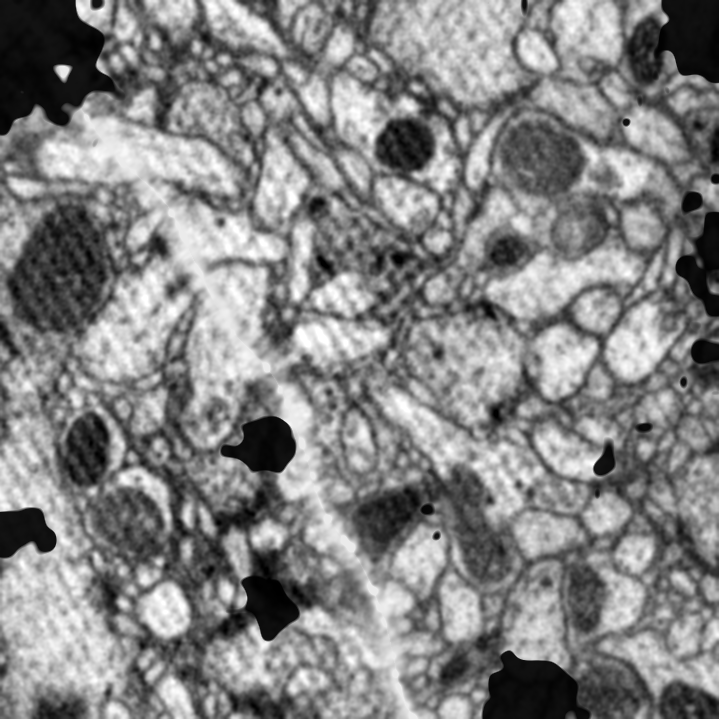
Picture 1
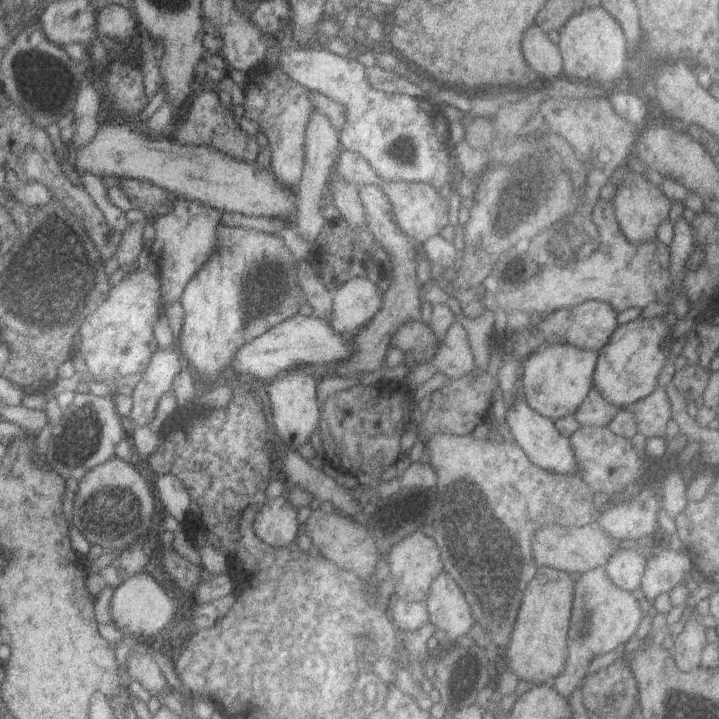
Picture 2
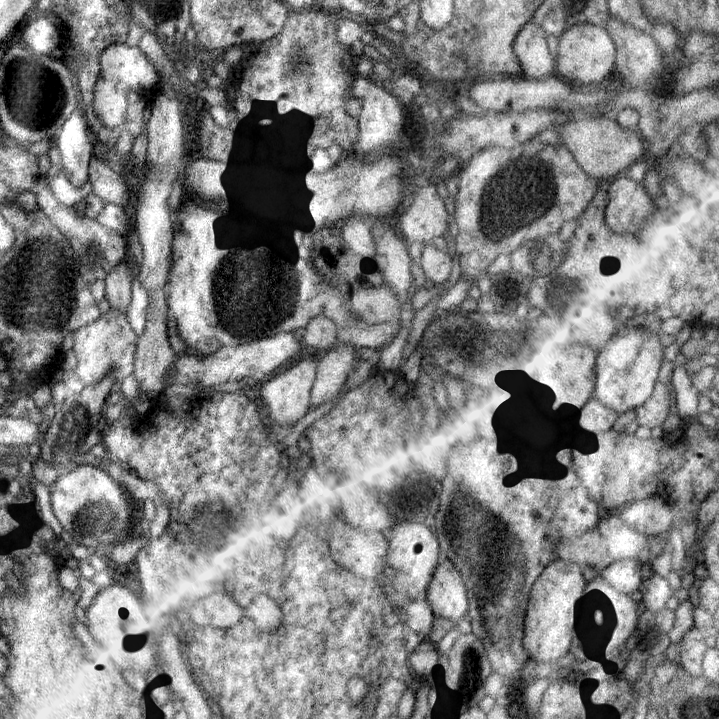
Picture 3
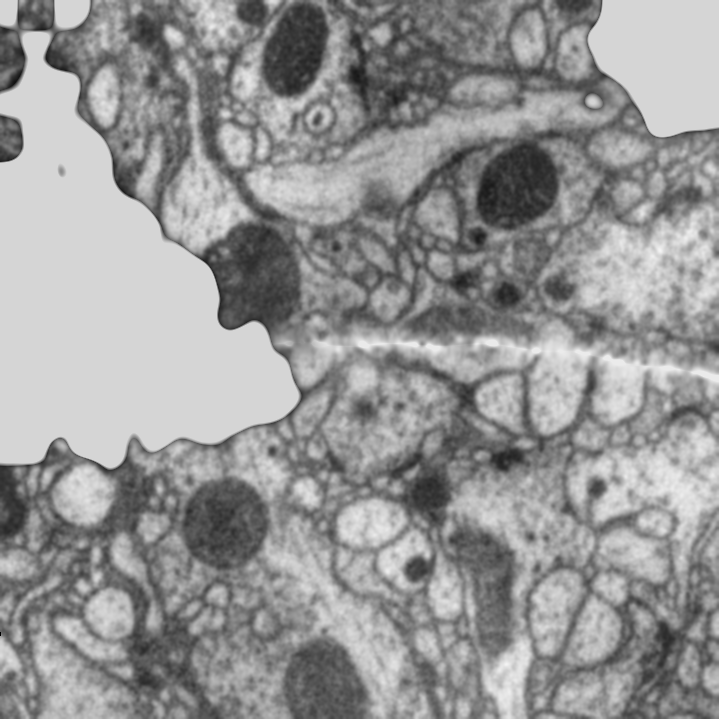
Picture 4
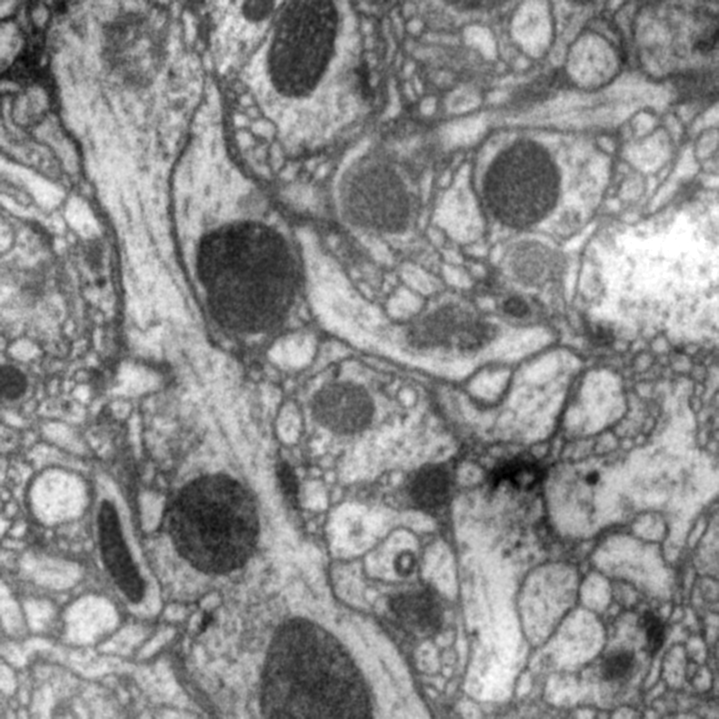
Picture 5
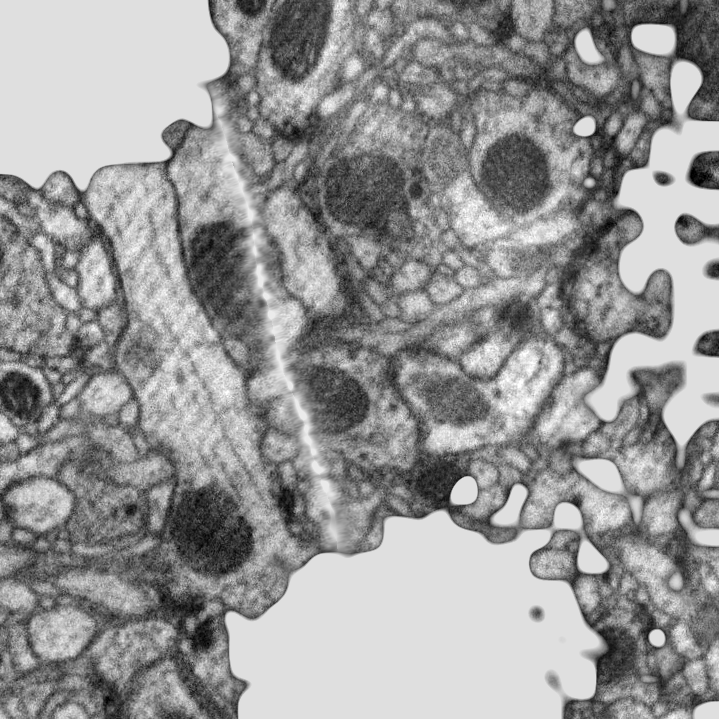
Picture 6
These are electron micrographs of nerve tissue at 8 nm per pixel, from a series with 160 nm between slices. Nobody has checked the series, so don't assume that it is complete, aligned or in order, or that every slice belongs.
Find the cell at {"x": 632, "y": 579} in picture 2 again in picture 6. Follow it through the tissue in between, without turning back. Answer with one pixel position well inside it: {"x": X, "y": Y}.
{"x": 584, "y": 596}

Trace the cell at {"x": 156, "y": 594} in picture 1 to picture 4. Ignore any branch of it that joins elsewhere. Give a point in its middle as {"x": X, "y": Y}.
{"x": 111, "y": 612}

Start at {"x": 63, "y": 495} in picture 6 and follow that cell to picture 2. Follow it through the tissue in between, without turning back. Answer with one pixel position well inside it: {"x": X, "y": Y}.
{"x": 113, "y": 505}

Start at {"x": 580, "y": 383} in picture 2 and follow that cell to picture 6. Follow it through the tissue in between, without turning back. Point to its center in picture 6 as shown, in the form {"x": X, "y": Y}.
{"x": 460, "y": 413}

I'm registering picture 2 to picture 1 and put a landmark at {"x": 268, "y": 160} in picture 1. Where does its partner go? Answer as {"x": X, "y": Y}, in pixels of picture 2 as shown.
{"x": 272, "y": 167}

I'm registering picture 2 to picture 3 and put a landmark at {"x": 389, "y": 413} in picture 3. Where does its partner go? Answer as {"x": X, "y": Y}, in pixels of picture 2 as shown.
{"x": 396, "y": 407}

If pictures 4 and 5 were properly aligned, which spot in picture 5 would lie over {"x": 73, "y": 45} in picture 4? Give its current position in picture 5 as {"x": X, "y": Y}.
{"x": 81, "y": 45}

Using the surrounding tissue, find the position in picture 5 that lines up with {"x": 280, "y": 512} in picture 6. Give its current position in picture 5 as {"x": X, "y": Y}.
{"x": 278, "y": 505}

